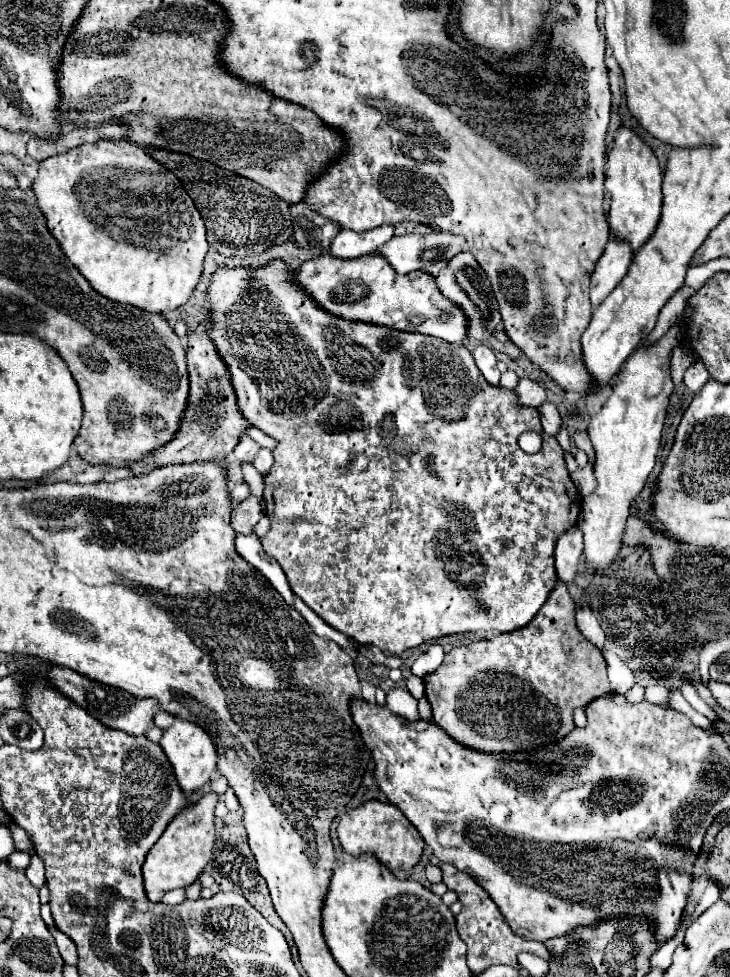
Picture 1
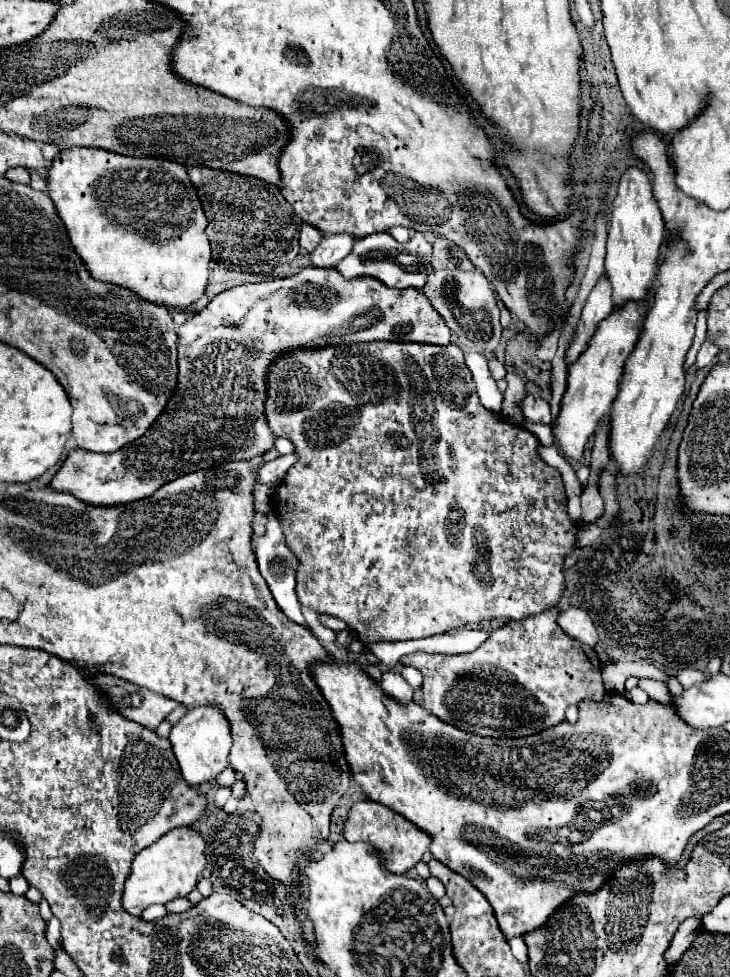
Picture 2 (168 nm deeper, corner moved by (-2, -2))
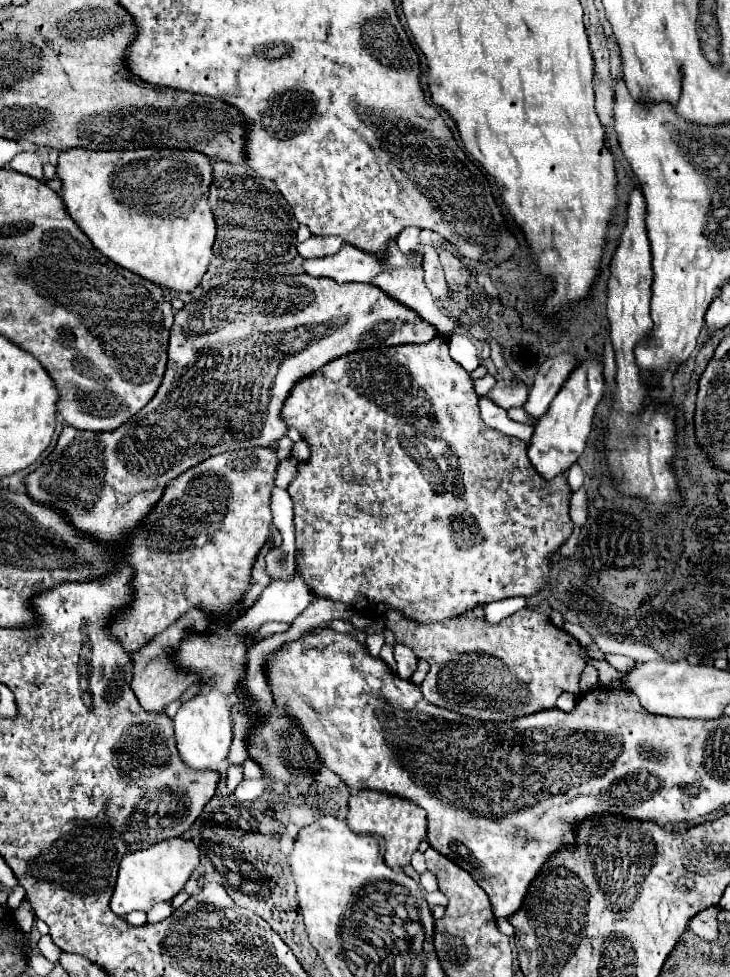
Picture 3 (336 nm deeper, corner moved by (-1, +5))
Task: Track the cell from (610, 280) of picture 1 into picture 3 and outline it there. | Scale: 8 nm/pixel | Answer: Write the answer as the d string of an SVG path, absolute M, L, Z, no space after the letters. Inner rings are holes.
M565 351L557 357L547 359L541 367L539 373L535 377L535 383L529 391L529 399L525 403L525 411L533 417L541 417L545 415L545 411L549 409L549 403L553 401L553 397L557 395L557 391L561 389L561 385L565 383L565 379L569 377L569 373L575 367L575 355Z

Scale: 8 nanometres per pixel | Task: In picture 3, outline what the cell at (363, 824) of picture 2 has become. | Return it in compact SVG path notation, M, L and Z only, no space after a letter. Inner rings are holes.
M357 791L349 797L349 811L347 811L347 827L353 833L373 833L385 839L385 863L393 869L411 863L411 855L419 849L419 843L427 837L427 815L415 803L401 799L391 793L383 791Z

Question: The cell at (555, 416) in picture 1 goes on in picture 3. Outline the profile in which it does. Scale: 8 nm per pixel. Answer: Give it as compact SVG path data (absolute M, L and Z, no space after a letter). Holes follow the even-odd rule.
M499 379L497 385L487 393L499 407L511 409L511 407L523 407L525 399L529 397L529 387L521 381L503 381Z

